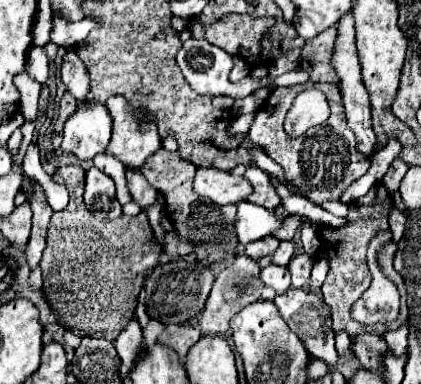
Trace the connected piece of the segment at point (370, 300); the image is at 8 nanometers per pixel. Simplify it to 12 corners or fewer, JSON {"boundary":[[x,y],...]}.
{"boundary":[[380,232],[368,246],[370,288],[354,302],[360,324],[398,318],[398,290],[380,270],[378,252],[388,242]]}

